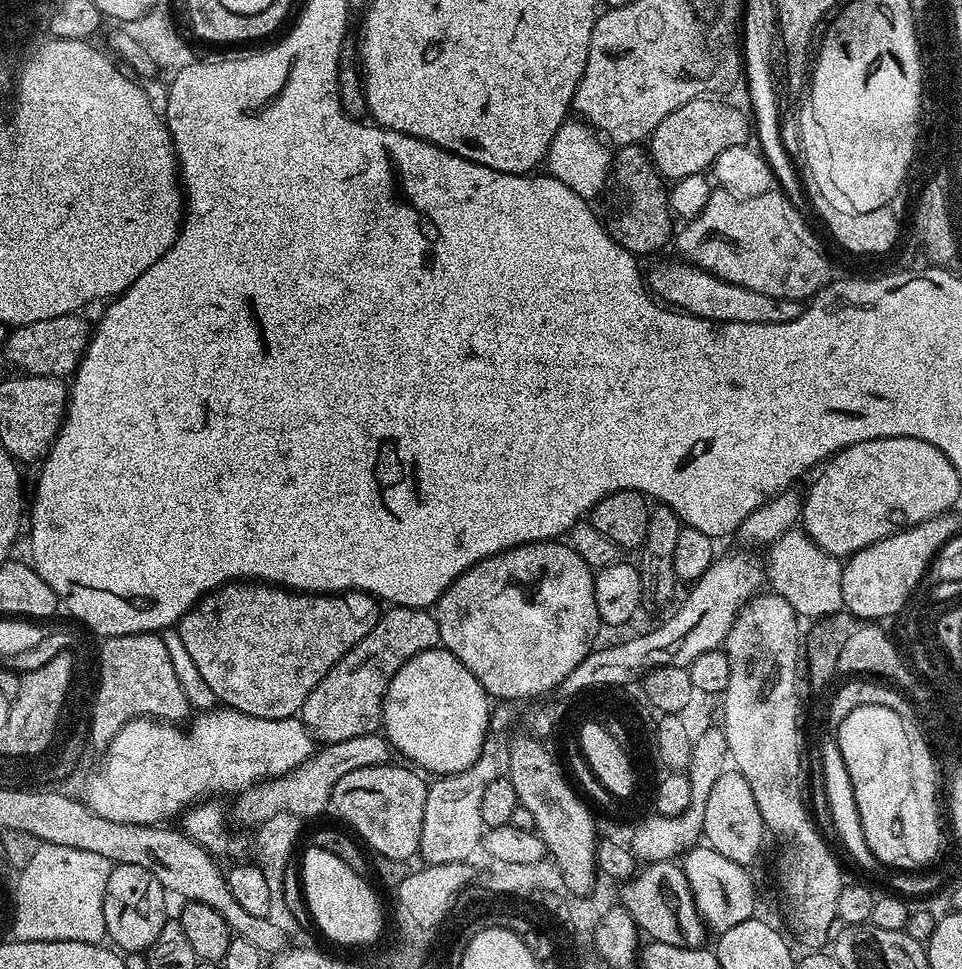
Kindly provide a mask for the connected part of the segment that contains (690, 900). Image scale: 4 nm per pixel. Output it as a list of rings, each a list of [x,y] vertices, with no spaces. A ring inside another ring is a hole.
[[[676,860],[645,863],[631,881],[623,885],[619,903],[636,919],[636,927],[649,941],[666,942],[666,946],[699,948],[705,943],[704,919],[698,914],[690,882]]]

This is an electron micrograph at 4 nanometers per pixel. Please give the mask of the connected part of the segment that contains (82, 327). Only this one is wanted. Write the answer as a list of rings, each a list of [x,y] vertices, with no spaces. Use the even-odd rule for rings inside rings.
[[[73,314],[58,318],[42,318],[42,322],[30,322],[13,327],[2,346],[2,352],[4,352],[5,358],[16,367],[13,369],[17,373],[26,376],[71,377],[72,373],[76,371],[76,365],[80,363],[80,357],[84,355],[84,349],[88,346],[90,324],[87,324],[82,317],[83,315]]]

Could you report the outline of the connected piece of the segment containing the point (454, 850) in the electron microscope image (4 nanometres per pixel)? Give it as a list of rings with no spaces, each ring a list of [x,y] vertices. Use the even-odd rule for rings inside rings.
[[[485,750],[466,770],[437,777],[435,783],[429,785],[419,850],[427,865],[444,866],[471,859],[470,856],[483,841],[482,797],[490,783],[498,780],[501,774],[501,767],[499,770],[496,766],[495,754]]]

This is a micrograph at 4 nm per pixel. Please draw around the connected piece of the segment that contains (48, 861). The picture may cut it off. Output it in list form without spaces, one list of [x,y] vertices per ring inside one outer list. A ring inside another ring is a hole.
[[[44,843],[27,864],[28,870],[20,882],[19,916],[16,930],[29,939],[47,939],[48,942],[86,942],[104,944],[108,931],[104,917],[106,882],[114,865],[102,854],[90,854],[90,850],[74,850],[70,846],[54,846]]]

